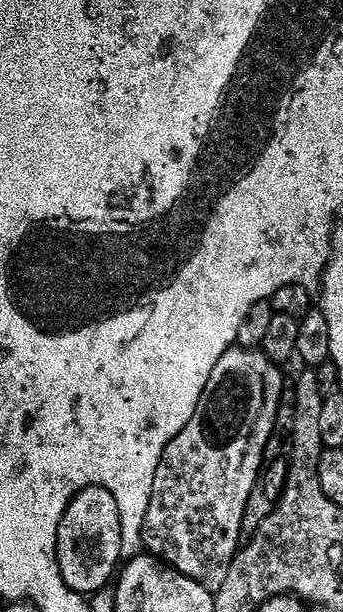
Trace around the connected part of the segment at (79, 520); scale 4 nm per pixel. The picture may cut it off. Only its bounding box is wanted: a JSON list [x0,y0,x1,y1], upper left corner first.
[57,488,122,594]

